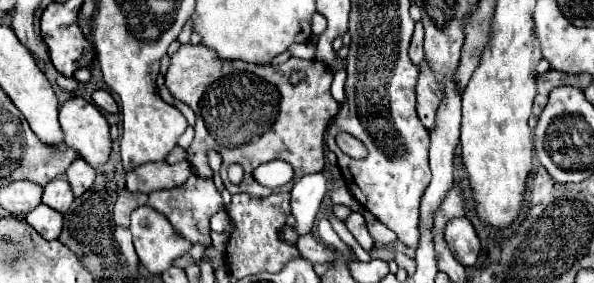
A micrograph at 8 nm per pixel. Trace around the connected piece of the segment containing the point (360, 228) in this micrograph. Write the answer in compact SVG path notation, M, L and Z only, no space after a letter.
M351 213L347 219L345 219L345 225L347 225L347 229L353 233L353 237L357 239L357 243L365 249L365 251L371 251L373 249L373 239L371 239L371 235L369 235L369 231L367 231L367 223L365 223L365 219L363 219L363 215L361 213Z

